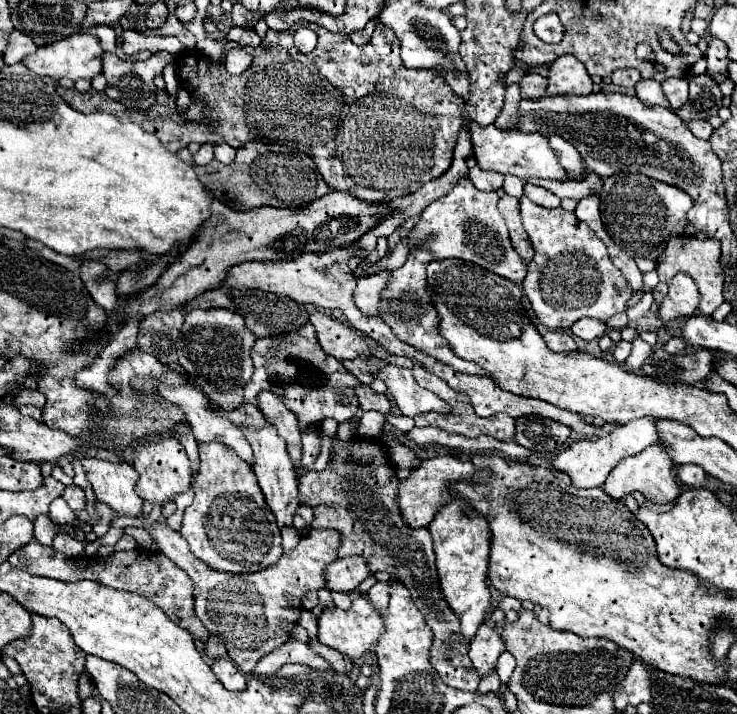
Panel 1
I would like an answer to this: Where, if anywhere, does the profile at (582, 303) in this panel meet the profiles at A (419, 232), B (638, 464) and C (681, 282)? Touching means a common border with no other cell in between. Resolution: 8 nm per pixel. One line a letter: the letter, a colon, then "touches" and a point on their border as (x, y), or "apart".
A: touches (525, 275)
B: apart
C: apart

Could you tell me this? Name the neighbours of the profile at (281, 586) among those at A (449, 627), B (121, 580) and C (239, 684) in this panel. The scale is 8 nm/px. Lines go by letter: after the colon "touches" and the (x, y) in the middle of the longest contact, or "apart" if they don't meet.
A: touches (335, 530)
B: touches (192, 590)
C: touches (235, 664)

